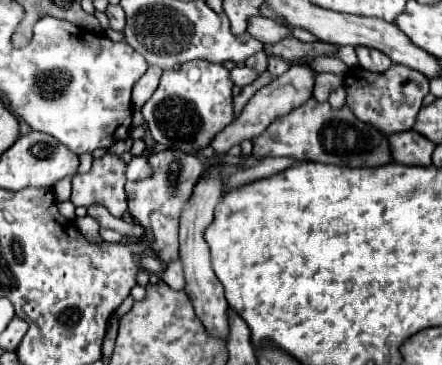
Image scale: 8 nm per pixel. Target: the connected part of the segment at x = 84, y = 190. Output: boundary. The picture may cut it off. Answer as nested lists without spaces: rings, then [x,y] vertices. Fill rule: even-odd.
[[[104,154],[96,158],[88,174],[76,174],[72,178],[74,206],[102,204],[112,216],[122,218],[126,212],[126,162],[118,154]]]

